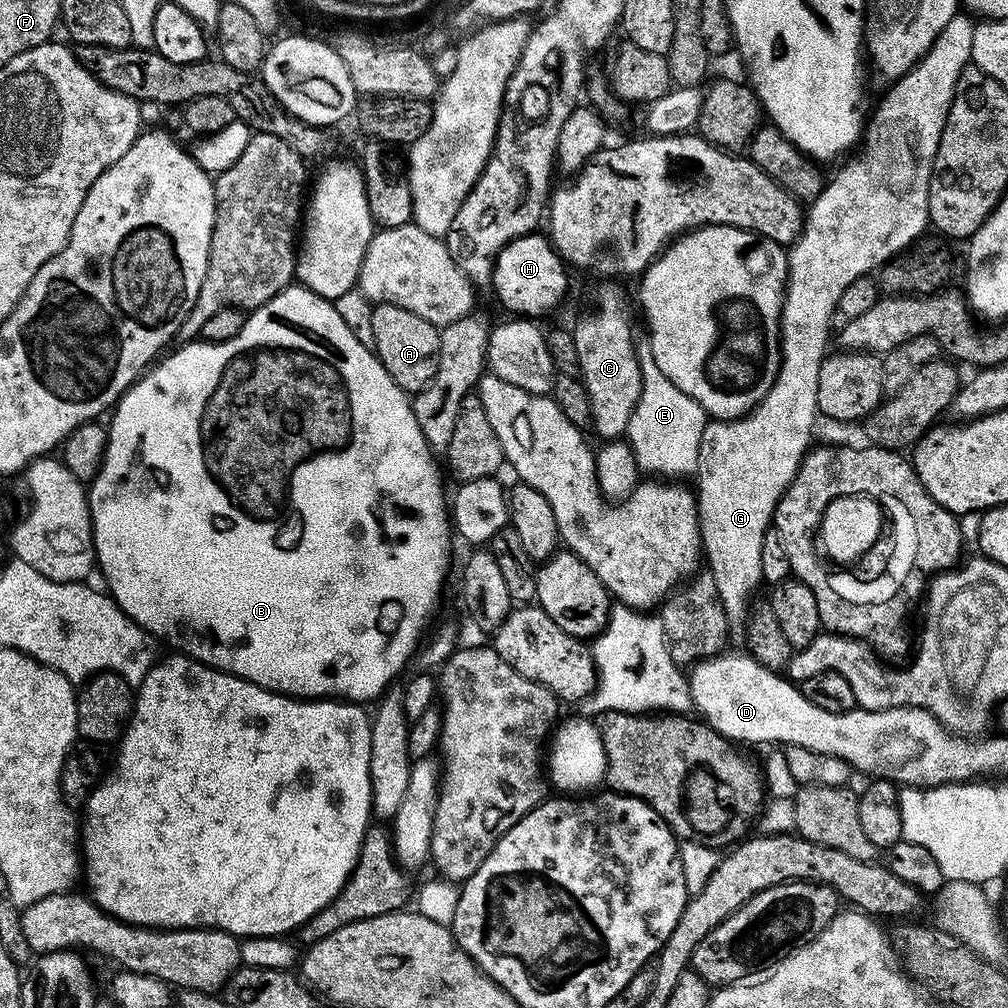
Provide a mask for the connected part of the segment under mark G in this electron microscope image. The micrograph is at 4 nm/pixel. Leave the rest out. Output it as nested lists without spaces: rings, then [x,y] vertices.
[[[957,14],[942,26],[942,34],[934,38],[927,54],[889,87],[892,89],[867,123],[862,147],[855,153],[857,156],[833,180],[829,179],[820,195],[807,205],[804,230],[787,249],[788,284],[784,288],[784,305],[780,311],[780,369],[774,386],[752,411],[736,420],[713,419],[702,432],[694,473],[700,539],[706,568],[714,578],[714,586],[718,586],[722,610],[726,610],[728,619],[728,634],[733,641],[743,641],[753,603],[752,591],[762,584],[762,538],[773,527],[778,502],[813,443],[812,427],[818,421],[818,370],[829,351],[828,331],[832,332],[834,328],[832,315],[838,300],[852,282],[899,257],[903,253],[900,251],[910,247],[923,234],[924,227],[929,227],[928,191],[932,167],[938,154],[940,135],[948,124],[956,83],[972,59],[975,29],[973,17],[968,14]]]

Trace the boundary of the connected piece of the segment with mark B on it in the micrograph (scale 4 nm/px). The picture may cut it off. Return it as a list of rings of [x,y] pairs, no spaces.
[[[332,160],[321,170],[320,177],[317,178],[316,185],[314,184],[315,180],[306,200],[306,215],[302,220],[302,239],[298,244],[295,274],[295,279],[297,281],[301,280],[309,289],[296,288],[297,286],[286,287],[277,296],[270,298],[270,302],[266,302],[260,308],[251,309],[247,313],[242,330],[238,330],[238,334],[234,334],[234,338],[223,340],[217,344],[207,342],[181,343],[179,345],[181,348],[177,352],[169,351],[159,363],[149,367],[140,379],[131,384],[123,396],[116,401],[114,411],[111,413],[111,416],[113,415],[112,424],[107,425],[108,445],[104,451],[104,461],[98,470],[98,474],[86,488],[88,509],[92,519],[92,545],[96,547],[95,567],[98,572],[104,575],[104,580],[108,583],[106,585],[108,595],[115,600],[117,606],[135,624],[145,628],[157,641],[163,642],[165,640],[172,647],[169,649],[188,656],[192,660],[197,660],[200,664],[217,668],[219,672],[231,672],[233,676],[240,676],[243,680],[254,682],[266,690],[278,693],[279,696],[290,696],[302,700],[339,698],[345,702],[365,702],[364,700],[372,699],[372,701],[375,701],[388,691],[390,685],[395,681],[392,679],[407,666],[408,660],[410,664],[425,639],[426,631],[424,632],[424,627],[427,626],[428,619],[435,614],[436,603],[440,600],[440,591],[444,588],[444,575],[448,572],[448,555],[452,552],[454,528],[450,523],[450,500],[447,495],[444,497],[444,480],[440,477],[439,466],[436,465],[437,457],[432,449],[428,447],[426,438],[422,436],[422,430],[418,430],[418,418],[414,418],[411,399],[397,386],[394,378],[390,378],[390,374],[376,357],[375,351],[362,346],[362,342],[358,342],[358,338],[354,338],[354,330],[350,330],[350,326],[346,326],[346,322],[342,322],[342,317],[339,316],[335,303],[333,303],[342,294],[351,292],[357,287],[362,258],[366,254],[368,244],[374,235],[370,206],[366,202],[364,174],[353,161],[351,164],[348,160]]]

